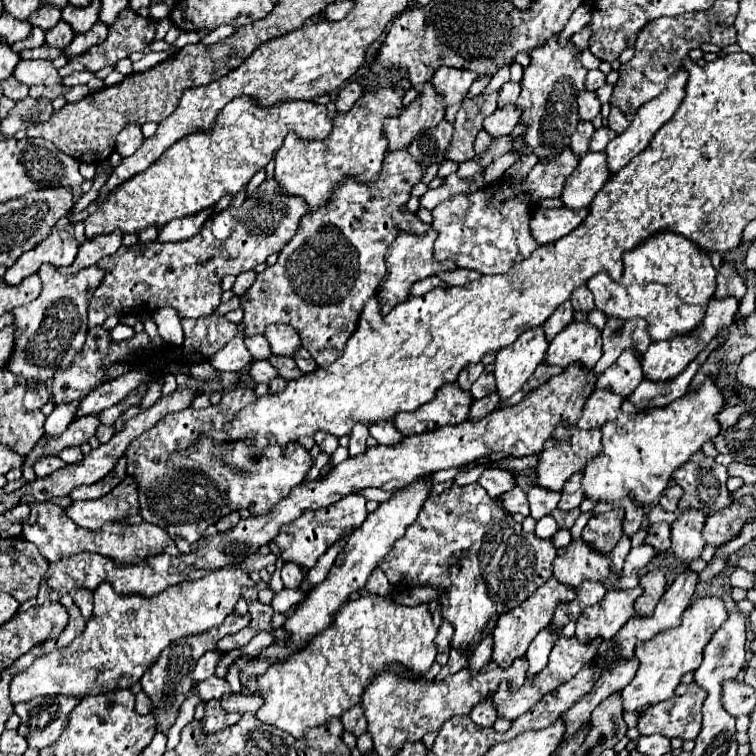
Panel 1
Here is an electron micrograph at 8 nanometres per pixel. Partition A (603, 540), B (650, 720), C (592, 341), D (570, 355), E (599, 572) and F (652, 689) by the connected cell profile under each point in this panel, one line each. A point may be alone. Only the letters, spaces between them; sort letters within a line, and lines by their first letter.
A
B
C D
E
F

